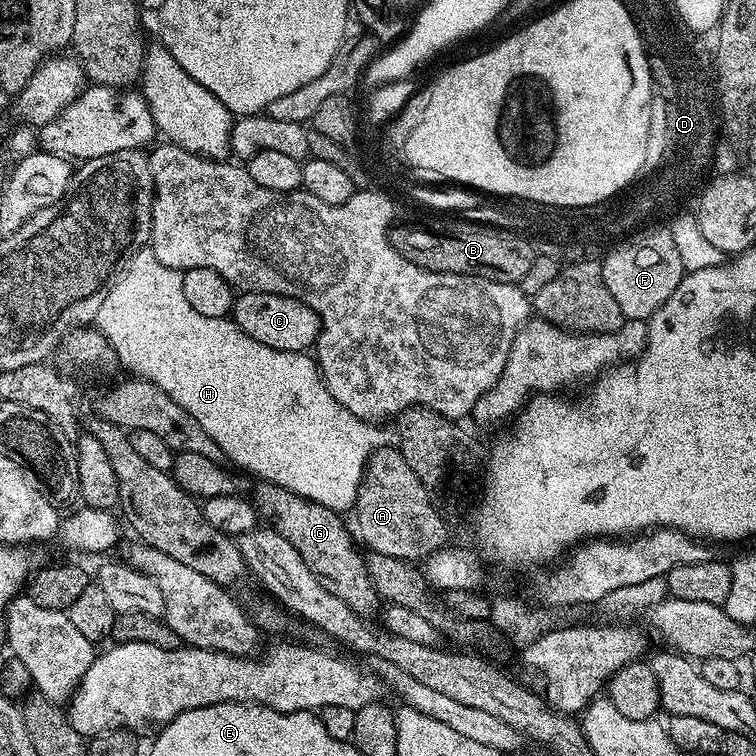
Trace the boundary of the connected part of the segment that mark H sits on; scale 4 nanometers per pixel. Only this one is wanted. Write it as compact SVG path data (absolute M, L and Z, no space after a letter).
M145 246L131 253L126 267L121 271L116 283L112 285L110 294L106 294L102 306L98 306L98 314L94 321L96 331L101 332L115 350L117 361L121 365L125 364L132 371L129 373L133 377L149 380L154 382L154 386L166 390L166 394L170 394L170 398L174 398L174 402L178 402L178 406L182 406L182 410L186 410L186 414L190 414L194 418L194 422L198 422L198 426L202 426L202 430L206 430L206 434L210 434L210 438L214 438L214 442L218 442L225 457L229 461L232 459L238 467L260 476L256 478L261 481L282 486L310 502L318 502L335 512L344 514L347 513L347 509L348 511L353 509L370 455L377 447L376 442L387 440L387 434L378 429L381 427L350 414L332 397L330 390L324 384L324 377L320 375L320 365L308 352L287 352L286 350L274 350L270 346L262 346L262 342L254 342L254 338L246 335L241 328L232 323L231 319L206 318L206 314L198 314L198 310L194 310L194 306L190 306L190 302L186 302L186 290L182 290L183 281L184 277L177 269L162 266L162 262L158 262L151 247Z

